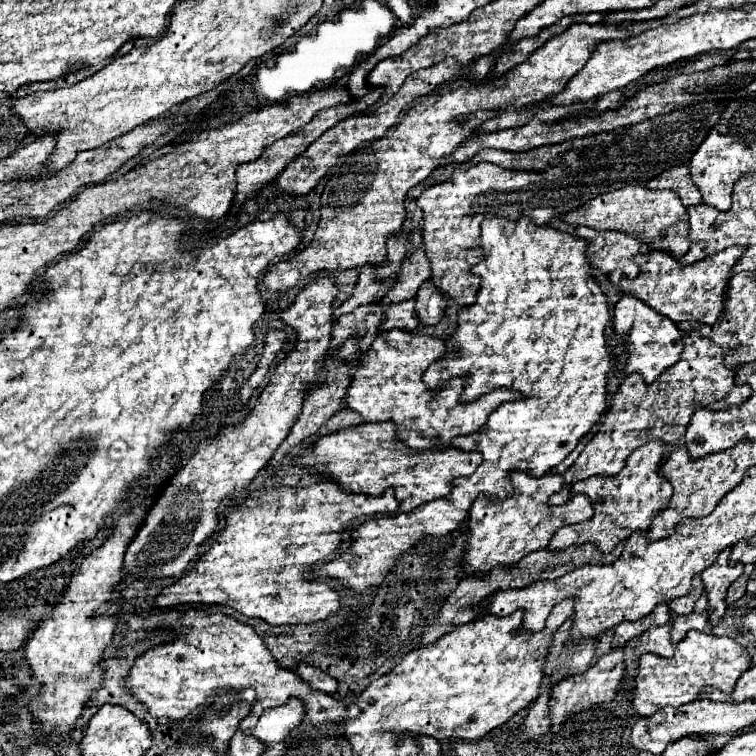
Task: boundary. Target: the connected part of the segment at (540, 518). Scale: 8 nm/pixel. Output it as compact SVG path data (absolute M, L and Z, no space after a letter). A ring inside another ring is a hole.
M514 471L514 473L510 475L514 485L512 497L508 497L506 501L492 503L484 494L480 494L470 507L468 541L462 557L462 567L464 567L464 573L468 575L482 577L480 573L490 573L492 567L496 565L514 567L524 555L538 549L546 549L548 541L560 527L582 523L594 515L592 503L584 495L570 497L570 501L564 503L562 507L548 505L548 497L560 491L562 487L562 481L564 481L562 475L548 473L536 479L522 471Z

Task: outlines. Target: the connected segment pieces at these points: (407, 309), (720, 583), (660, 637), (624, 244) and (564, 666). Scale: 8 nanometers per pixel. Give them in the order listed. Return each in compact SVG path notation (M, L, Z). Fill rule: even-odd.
M404 301L400 305L392 305L386 309L386 319L382 321L380 329L404 329L404 331L414 331L418 329L420 321L414 311L414 301Z
M724 549L716 563L700 573L702 585L708 597L708 623L718 623L726 611L726 591L730 583L740 577L744 571L742 565L730 565L730 549Z
M670 625L650 627L644 635L640 635L638 639L632 639L632 643L628 643L624 647L624 651L626 651L624 653L626 675L622 681L622 689L626 691L628 683L632 683L636 677L640 655L644 655L644 653L654 653L660 657L672 657L674 655L674 645L670 641Z
M576 227L576 233L588 243L588 259L602 273L620 269L630 279L640 273L632 257L646 253L648 247L638 239L618 231L594 231L588 227Z
M558 629L552 647L548 647L548 663L544 663L544 675L548 675L552 681L550 685L556 685L570 675L584 673L594 657L594 641L588 639L580 645L566 645L568 631Z

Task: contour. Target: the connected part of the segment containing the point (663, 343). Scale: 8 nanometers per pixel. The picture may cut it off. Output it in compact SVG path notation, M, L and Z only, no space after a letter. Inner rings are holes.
M622 295L620 301L616 303L612 317L612 331L616 333L624 349L630 353L622 373L624 375L640 373L646 383L652 383L662 371L672 367L680 359L680 353L684 351L682 333L678 331L676 323L672 323L664 315L658 315L656 311L652 311L648 305L640 303L640 299L632 295Z

